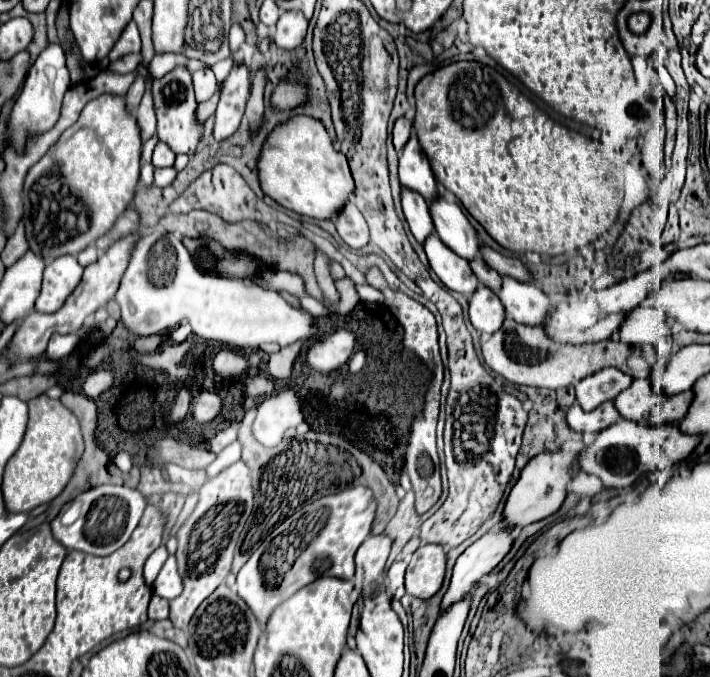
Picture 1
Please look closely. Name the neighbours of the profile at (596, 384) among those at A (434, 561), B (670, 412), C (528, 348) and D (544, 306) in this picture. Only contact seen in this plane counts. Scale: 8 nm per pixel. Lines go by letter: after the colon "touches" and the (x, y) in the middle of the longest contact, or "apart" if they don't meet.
A: apart
B: touches (622, 389)
C: touches (604, 368)
D: apart

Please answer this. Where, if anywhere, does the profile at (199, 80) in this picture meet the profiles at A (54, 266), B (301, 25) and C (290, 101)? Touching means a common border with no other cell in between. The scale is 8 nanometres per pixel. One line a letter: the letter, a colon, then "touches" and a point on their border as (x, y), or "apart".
A: apart
B: apart
C: apart

